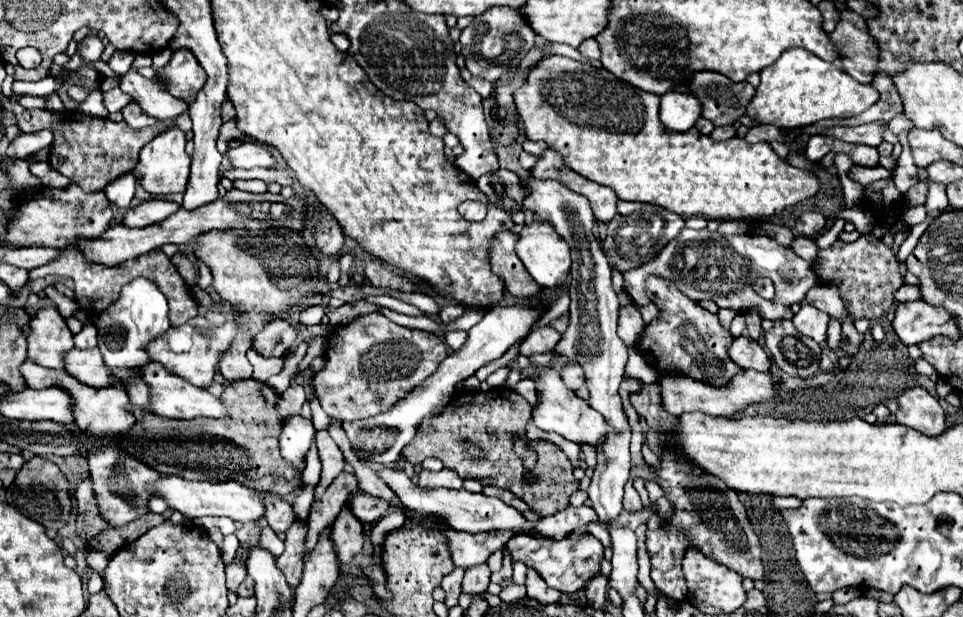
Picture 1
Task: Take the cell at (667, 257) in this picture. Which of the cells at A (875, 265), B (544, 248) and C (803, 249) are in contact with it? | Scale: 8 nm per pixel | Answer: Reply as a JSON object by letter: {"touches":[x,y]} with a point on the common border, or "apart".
{"A":{"touches":[815,273]},"B":"apart","C":{"touches":[799,256]}}

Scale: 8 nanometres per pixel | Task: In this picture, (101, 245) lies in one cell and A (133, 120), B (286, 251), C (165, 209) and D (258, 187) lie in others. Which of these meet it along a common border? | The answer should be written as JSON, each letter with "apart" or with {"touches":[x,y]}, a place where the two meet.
{"A":"apart","B":{"touches":[228,229]},"C":{"touches":[152,223]},"D":{"touches":[241,190]}}

